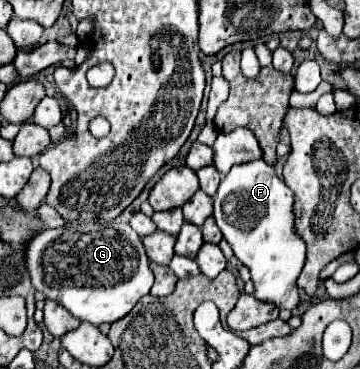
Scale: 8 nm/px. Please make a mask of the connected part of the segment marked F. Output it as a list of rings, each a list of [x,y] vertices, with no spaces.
[[[265,160],[233,166],[213,196],[213,218],[237,260],[249,268],[255,286],[253,296],[287,310],[299,304],[297,278],[303,270],[307,250],[303,238],[295,230],[293,196],[287,184],[277,178],[275,168]]]

